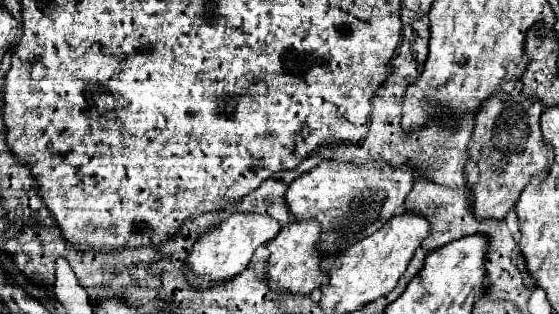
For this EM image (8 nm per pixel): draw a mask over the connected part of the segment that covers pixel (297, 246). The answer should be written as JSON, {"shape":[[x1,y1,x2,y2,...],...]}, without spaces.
{"shape":[[294,220,292,224,284,226,276,238,272,238,266,248,270,250,268,258,268,282,274,292,290,290,296,294,310,294,314,288,328,282,328,274,320,268,320,224,316,220]]}

